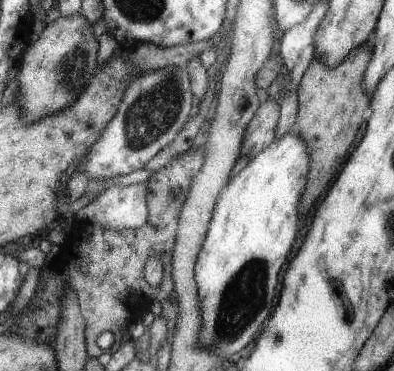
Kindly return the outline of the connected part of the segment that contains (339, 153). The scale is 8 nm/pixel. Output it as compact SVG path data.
M376 36L370 39L364 46L350 53L346 61L342 61L336 69L326 67L324 63L312 62L304 72L298 86L298 115L296 127L300 131L300 137L309 145L310 171L309 183L306 184L305 193L302 196L302 213L306 213L314 199L322 195L326 189L326 183L334 179L340 165L344 163L354 137L364 121L364 111L368 109L371 95L365 90L365 73L373 57L372 44L376 43Z

